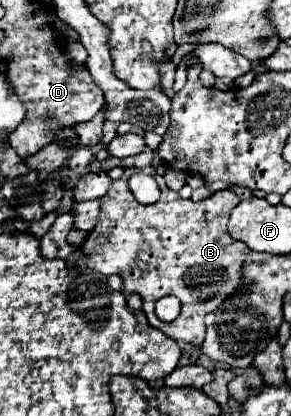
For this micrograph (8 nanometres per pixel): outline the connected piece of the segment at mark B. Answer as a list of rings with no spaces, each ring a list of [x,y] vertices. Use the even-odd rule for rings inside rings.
[[[152,166],[142,168],[142,170],[126,168],[122,178],[114,180],[110,190],[106,192],[106,196],[100,198],[102,212],[98,216],[98,222],[96,222],[94,230],[88,234],[88,238],[84,240],[84,244],[68,258],[68,262],[74,262],[78,266],[88,266],[104,276],[120,274],[124,280],[124,292],[126,294],[136,292],[142,298],[142,302],[144,302],[142,310],[146,312],[150,326],[162,330],[166,336],[170,336],[174,340],[184,340],[184,342],[200,346],[204,340],[204,316],[208,312],[218,310],[222,306],[222,300],[226,300],[234,292],[238,292],[238,288],[242,286],[242,264],[246,260],[246,254],[252,252],[246,244],[232,240],[226,230],[226,216],[230,216],[230,208],[234,208],[240,202],[240,198],[236,194],[232,194],[230,190],[220,190],[200,202],[194,202],[190,198],[182,200],[178,196],[178,192],[170,190],[166,186],[164,178],[158,176],[160,200],[154,204],[140,204],[140,202],[136,202],[136,198],[132,196],[132,192],[128,188],[128,178],[134,172],[152,174],[156,178],[156,170]],[[162,296],[176,296],[182,302],[180,316],[172,322],[162,322],[154,314],[154,304]]]

